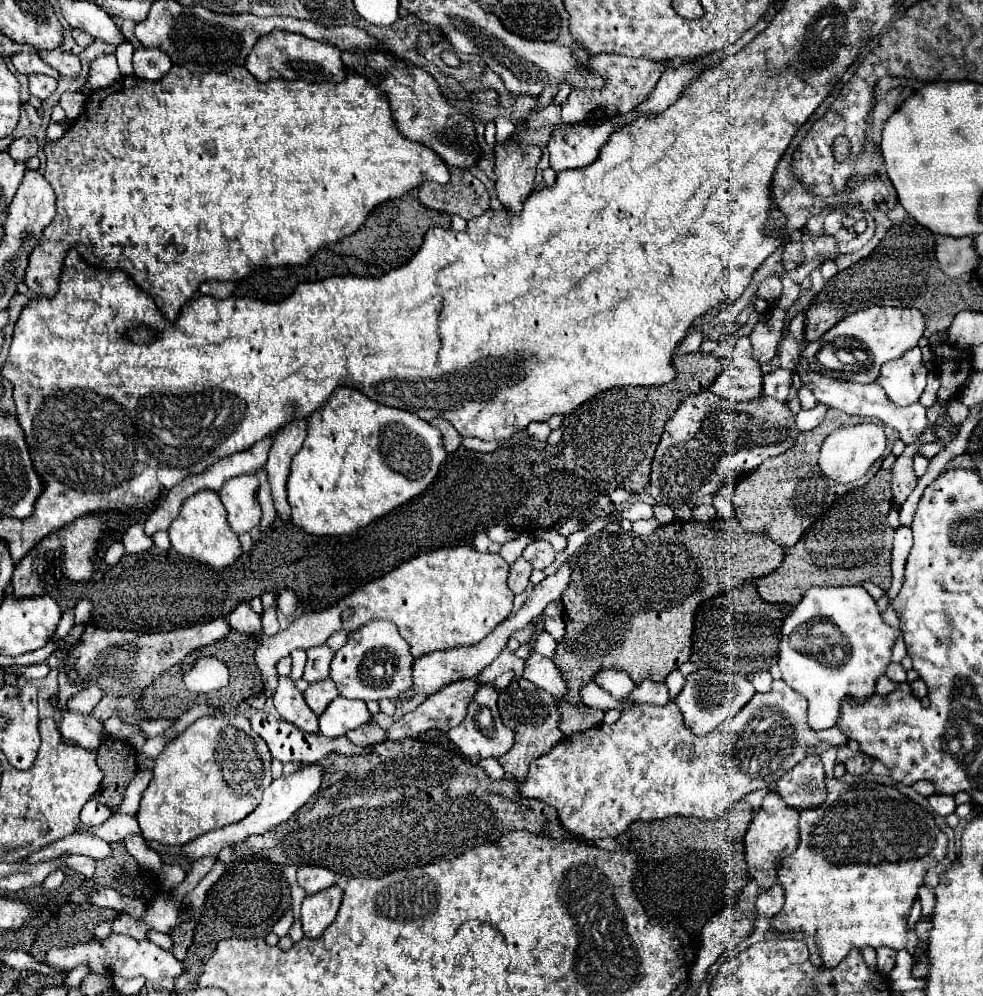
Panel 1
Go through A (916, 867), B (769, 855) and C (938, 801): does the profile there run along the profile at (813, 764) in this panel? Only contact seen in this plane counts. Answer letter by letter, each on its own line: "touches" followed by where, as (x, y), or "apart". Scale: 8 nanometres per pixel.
A: touches (824, 801)
B: touches (784, 801)
C: apart

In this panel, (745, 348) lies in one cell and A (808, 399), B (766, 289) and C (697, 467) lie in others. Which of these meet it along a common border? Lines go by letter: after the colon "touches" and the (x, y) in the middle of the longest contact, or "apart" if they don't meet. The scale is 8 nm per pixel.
A: apart
B: apart
C: touches (733, 401)

